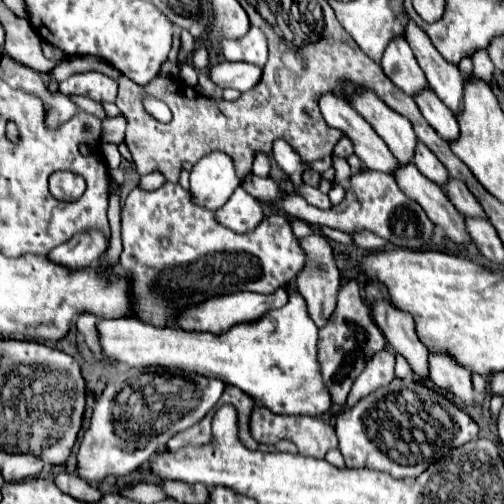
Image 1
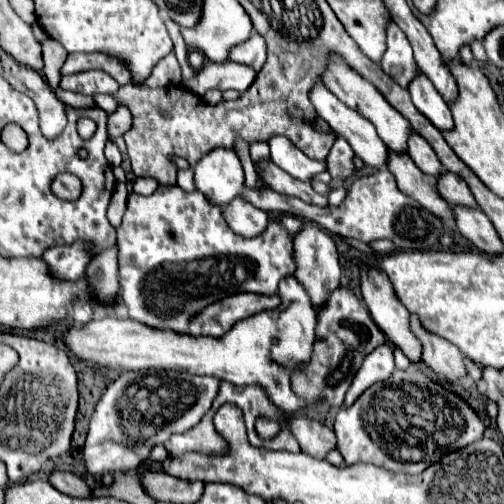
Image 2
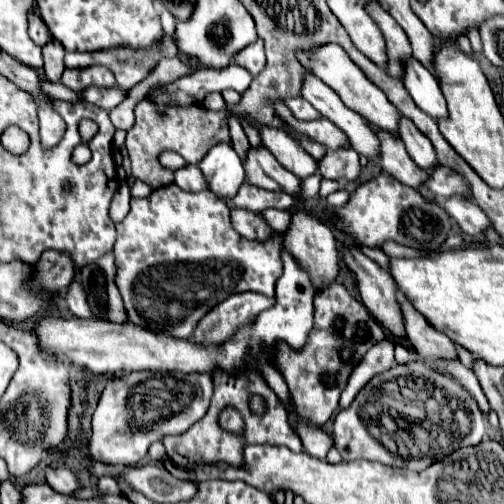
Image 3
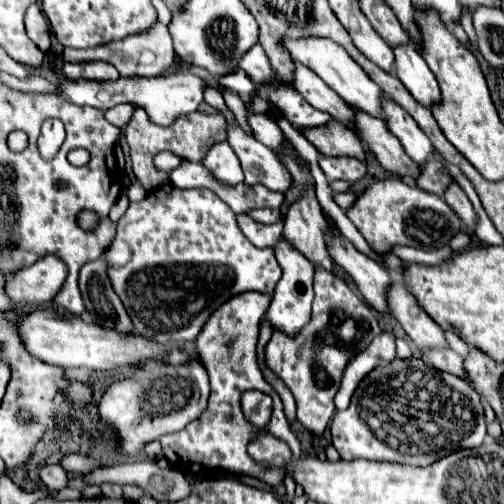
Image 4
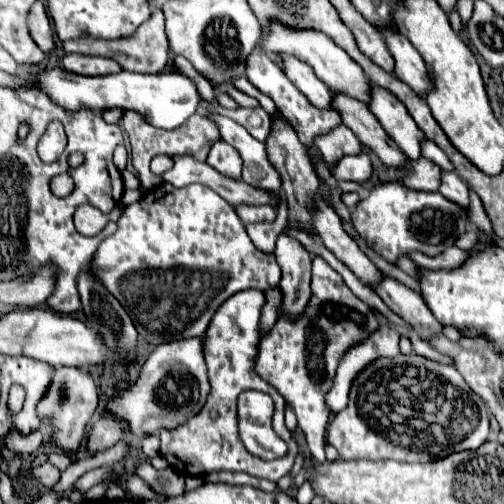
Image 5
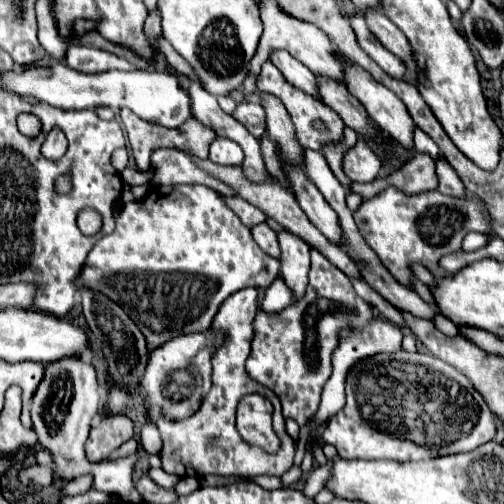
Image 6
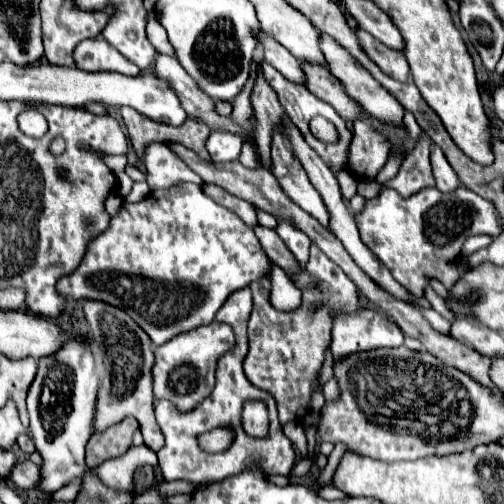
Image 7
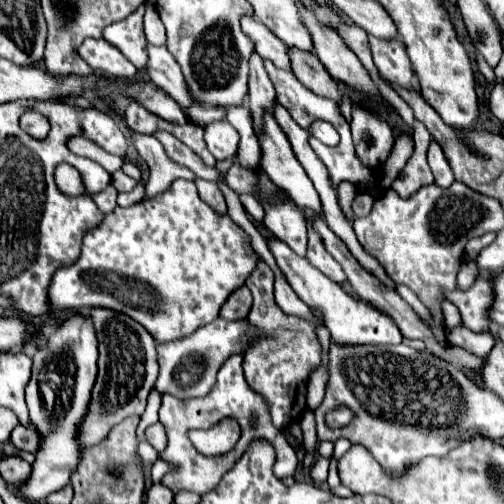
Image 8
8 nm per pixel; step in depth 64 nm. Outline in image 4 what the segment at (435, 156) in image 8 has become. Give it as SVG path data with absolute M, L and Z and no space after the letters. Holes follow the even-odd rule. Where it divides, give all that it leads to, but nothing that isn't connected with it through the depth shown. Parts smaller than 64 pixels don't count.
M456 182L446 190L444 200L456 212L456 216L460 216L460 220L466 224L466 228L474 230L474 226L478 224L478 216L476 216L474 208L472 208L468 196L462 192L462 188Z

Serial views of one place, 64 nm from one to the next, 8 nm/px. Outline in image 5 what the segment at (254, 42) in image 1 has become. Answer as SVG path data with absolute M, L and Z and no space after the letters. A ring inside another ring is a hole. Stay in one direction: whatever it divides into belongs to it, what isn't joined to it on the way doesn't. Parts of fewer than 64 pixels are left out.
M256 46L252 50L252 56L248 56L248 72L246 72L246 76L262 94L266 94L266 96L270 96L274 100L274 104L278 106L282 116L288 122L292 122L292 126L294 126L294 130L296 130L296 134L298 134L298 138L300 138L300 142L304 146L312 146L314 144L314 136L324 134L324 132L328 132L330 128L334 128L334 126L338 126L342 122L338 112L314 108L308 102L308 98L304 98L304 94L294 88L294 84L288 80L288 76L284 76L280 66L274 60L270 60L268 56L264 56L264 52L260 52L260 46Z

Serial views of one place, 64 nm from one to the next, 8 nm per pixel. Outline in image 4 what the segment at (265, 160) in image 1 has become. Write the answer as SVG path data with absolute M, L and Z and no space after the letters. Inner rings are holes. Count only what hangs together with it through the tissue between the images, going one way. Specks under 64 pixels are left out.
M224 90L222 94L224 94L224 102L226 102L226 106L234 112L236 121L239 124L245 124L240 126L247 134L253 135L247 122L248 111L246 109L246 104L242 102L242 98L240 98L236 92L232 92L232 90Z

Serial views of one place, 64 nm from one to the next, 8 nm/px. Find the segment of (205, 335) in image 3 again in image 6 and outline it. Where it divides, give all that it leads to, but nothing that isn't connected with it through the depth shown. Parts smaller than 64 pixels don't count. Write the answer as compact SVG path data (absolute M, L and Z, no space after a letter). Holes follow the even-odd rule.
M244 288L244 292L232 294L222 306L220 312L212 320L214 332L224 334L224 344L212 354L212 390L204 398L202 406L198 412L190 418L176 420L176 422L166 422L158 420L156 426L162 436L162 468L170 474L176 474L180 478L184 476L206 476L206 474L218 474L218 476L282 476L286 470L292 468L294 460L294 440L288 436L286 426L284 426L284 416L282 416L282 406L278 396L270 390L264 388L262 384L256 384L244 368L250 350L252 350L252 320L256 318L258 312L258 290L256 288ZM246 394L262 394L266 396L272 406L274 406L274 432L278 434L282 448L276 454L266 454L260 450L250 448L238 434L236 430L236 406L238 400Z

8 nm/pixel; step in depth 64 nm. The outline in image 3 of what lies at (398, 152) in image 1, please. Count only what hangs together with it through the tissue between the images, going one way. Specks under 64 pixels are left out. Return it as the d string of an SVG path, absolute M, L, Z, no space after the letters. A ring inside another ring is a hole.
M324 44L320 48L316 48L316 52L298 52L298 60L312 72L316 74L324 84L328 84L338 96L340 100L354 112L358 112L360 116L364 116L366 120L370 120L376 128L392 134L398 138L398 124L400 124L400 112L388 102L388 98L384 96L384 92L380 92L380 88L376 88L376 84L372 84L364 72L360 68L356 68L356 64L352 64L352 60L346 56L346 52L336 46L336 44Z

